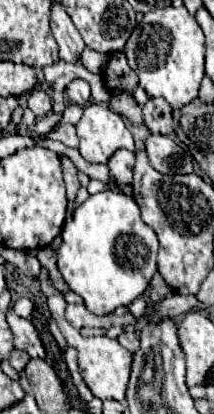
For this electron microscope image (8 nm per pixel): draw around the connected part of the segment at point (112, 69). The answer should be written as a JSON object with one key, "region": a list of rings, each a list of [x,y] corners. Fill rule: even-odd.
{"region":[[[124,52],[112,54],[104,68],[104,84],[112,92],[110,108],[122,116],[126,116],[134,124],[142,124],[142,108],[132,98],[132,88],[136,88],[136,74],[130,70]]]}

